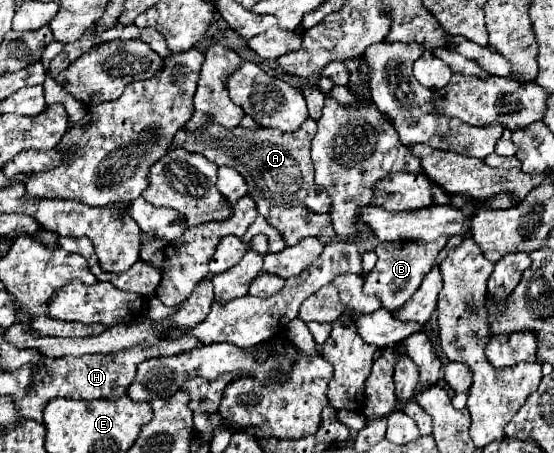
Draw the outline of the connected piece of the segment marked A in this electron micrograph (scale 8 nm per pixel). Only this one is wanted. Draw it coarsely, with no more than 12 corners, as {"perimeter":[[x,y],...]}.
{"perimeter":[[317,122],[295,132],[179,128],[173,148],[245,176],[257,212],[331,212],[313,182]]}

